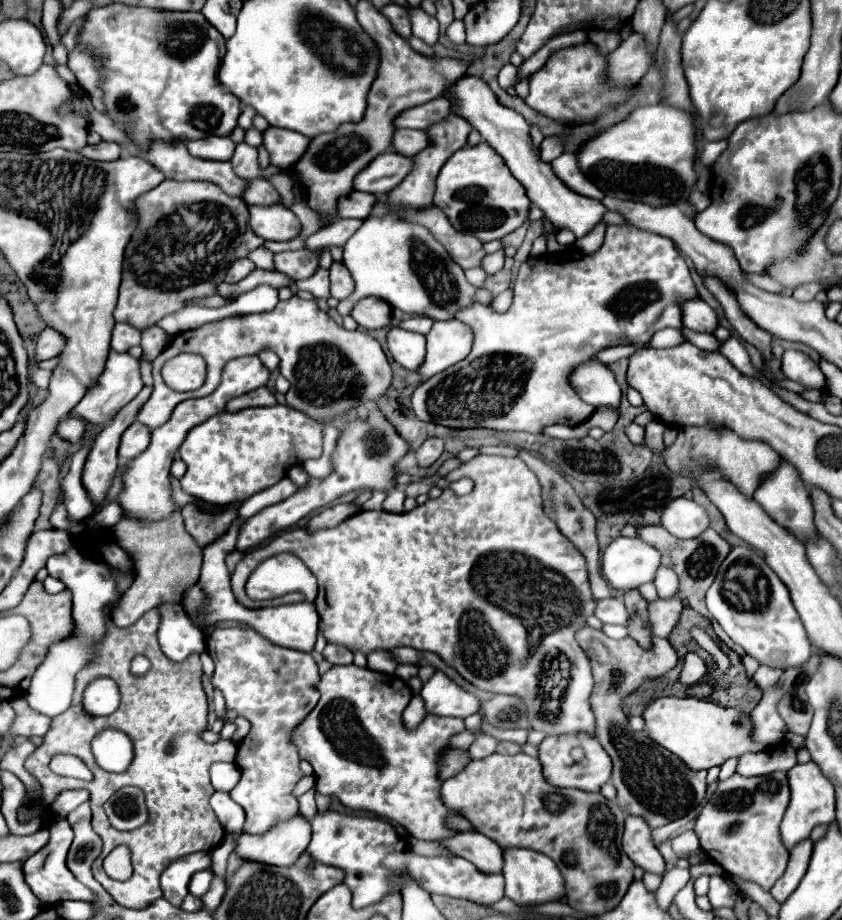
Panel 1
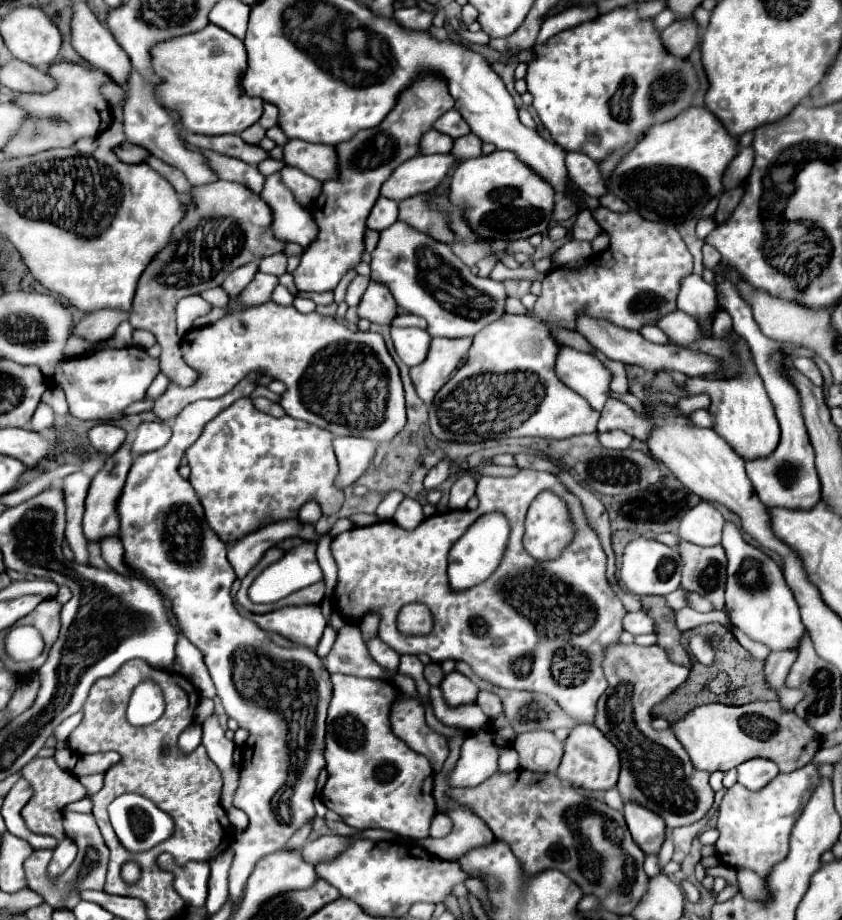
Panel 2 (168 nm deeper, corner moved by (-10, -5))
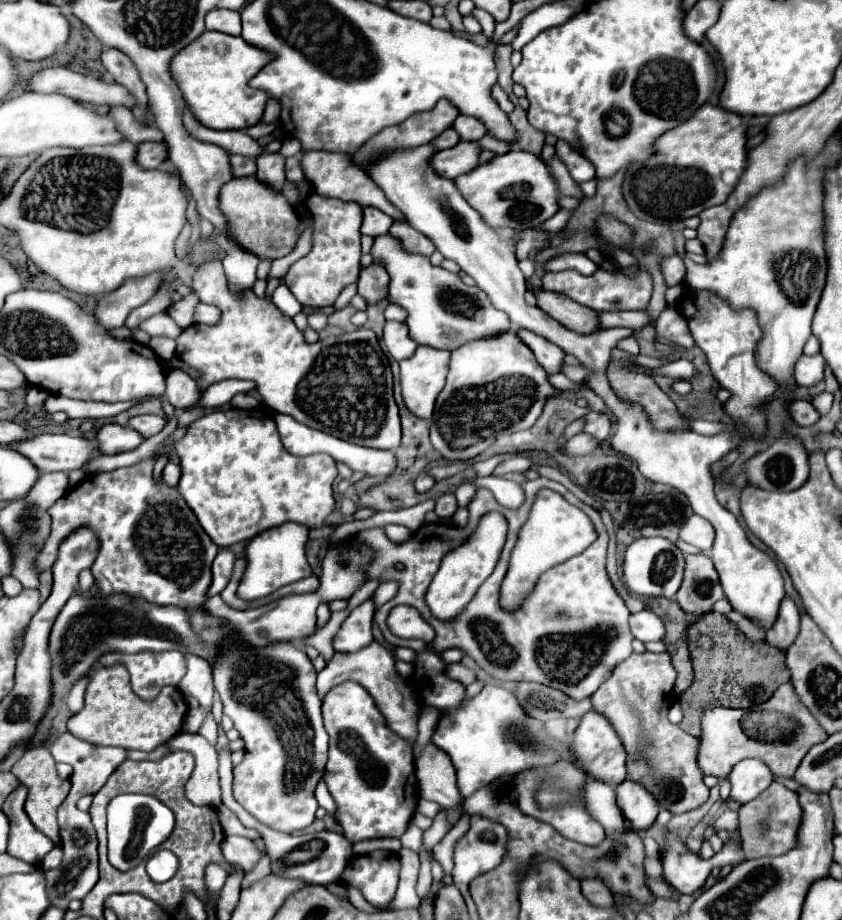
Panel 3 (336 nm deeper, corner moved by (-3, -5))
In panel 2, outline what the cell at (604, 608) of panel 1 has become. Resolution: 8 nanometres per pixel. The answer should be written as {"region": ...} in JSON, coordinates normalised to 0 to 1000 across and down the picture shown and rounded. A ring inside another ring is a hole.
{"region":[[[755,664],[755,666],[743,666],[741,675],[739,675],[741,684],[751,690],[762,690],[762,688],[777,688],[777,675],[765,666],[765,664]]]}

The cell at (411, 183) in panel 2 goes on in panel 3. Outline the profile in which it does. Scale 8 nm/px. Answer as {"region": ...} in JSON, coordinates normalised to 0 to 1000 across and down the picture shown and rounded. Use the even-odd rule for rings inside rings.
{"region":[[[548,153],[536,162],[519,164],[512,179],[517,188],[521,188],[524,192],[540,195],[545,190],[562,186],[569,179],[569,166],[571,166],[571,158],[567,158],[567,153],[559,153],[559,155]]]}

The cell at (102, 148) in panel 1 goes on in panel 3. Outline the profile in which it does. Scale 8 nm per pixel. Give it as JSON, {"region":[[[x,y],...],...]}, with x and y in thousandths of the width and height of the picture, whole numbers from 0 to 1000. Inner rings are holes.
{"region":[[[175,153],[175,155],[167,155],[165,162],[163,162],[163,177],[170,184],[189,184],[189,182],[194,182],[198,171],[201,168],[198,168],[196,153],[191,153],[191,155]]]}

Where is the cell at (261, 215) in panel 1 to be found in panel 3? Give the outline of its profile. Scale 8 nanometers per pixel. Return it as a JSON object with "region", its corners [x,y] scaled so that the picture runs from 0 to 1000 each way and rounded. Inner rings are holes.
{"region":[[[312,164],[310,171],[303,171],[303,177],[308,197],[329,208],[338,201],[338,171],[334,166]]]}

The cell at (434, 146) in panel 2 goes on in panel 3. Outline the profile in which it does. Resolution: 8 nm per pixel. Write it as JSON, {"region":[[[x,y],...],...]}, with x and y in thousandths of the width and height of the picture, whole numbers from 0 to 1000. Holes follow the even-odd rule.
{"region":[[[529,140],[521,149],[517,149],[512,155],[519,160],[519,162],[533,162],[533,160],[540,160],[545,155],[545,147],[540,140]]]}

